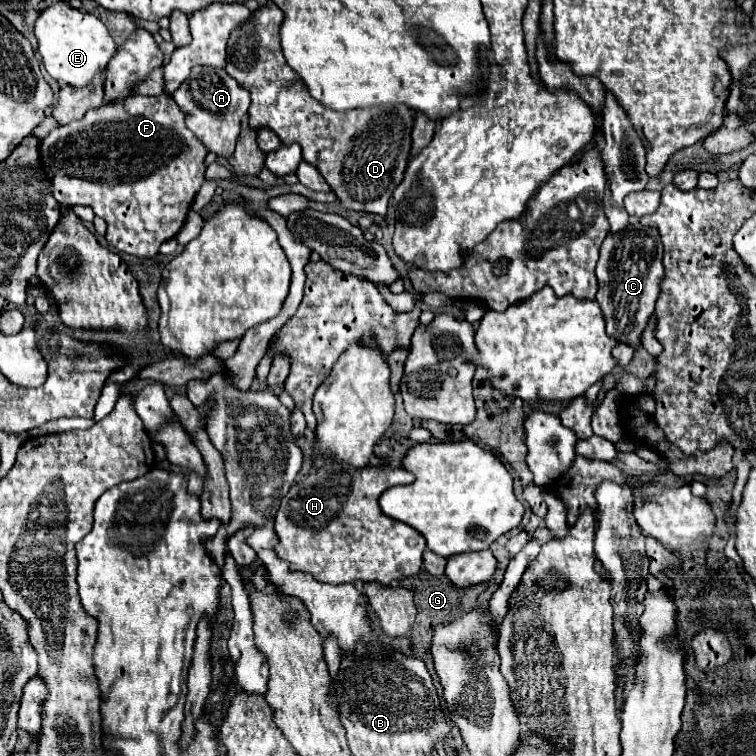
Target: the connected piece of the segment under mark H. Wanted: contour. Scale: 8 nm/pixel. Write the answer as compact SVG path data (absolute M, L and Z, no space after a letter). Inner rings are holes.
M329 462L311 476L295 482L281 502L275 516L275 534L279 538L275 552L281 560L291 564L291 570L301 570L317 578L319 582L369 582L377 580L381 584L391 584L407 576L415 576L423 564L425 538L411 526L393 520L379 510L379 496L397 484L413 482L413 474L407 470L389 470L384 464L376 467L368 465L361 470L353 466L341 466Z

